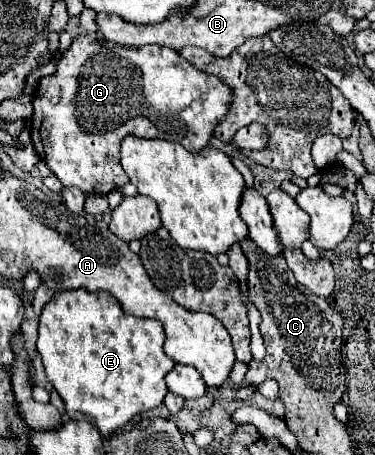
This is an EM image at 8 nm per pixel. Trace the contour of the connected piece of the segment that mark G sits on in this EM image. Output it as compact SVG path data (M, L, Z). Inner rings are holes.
M77 36L77 38L73 38L73 44L69 46L69 50L63 54L61 64L57 64L55 74L45 76L41 80L41 84L37 86L35 94L33 94L33 108L35 108L35 112L31 116L31 140L33 140L33 148L35 148L37 156L63 182L65 188L75 186L75 188L81 188L83 194L87 194L87 196L89 194L99 194L99 196L103 194L103 196L107 196L109 192L119 190L119 188L123 188L129 182L127 174L123 172L123 168L119 164L119 146L121 146L121 142L123 142L123 138L127 134L135 134L135 136L143 136L143 138L163 138L163 140L181 144L189 152L199 152L213 138L215 126L227 116L231 102L233 102L233 90L227 84L221 84L221 80L217 80L217 76L209 76L209 74L197 70L183 56L179 56L177 50L169 50L169 48L155 46L155 44L153 46L143 46L143 48L133 48L133 46L119 46L119 44L113 44L113 42L107 42L107 40L99 40L99 38L93 38L93 36Z

